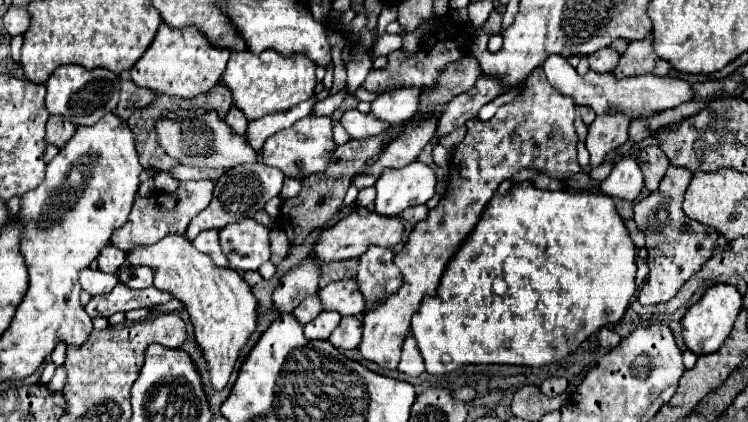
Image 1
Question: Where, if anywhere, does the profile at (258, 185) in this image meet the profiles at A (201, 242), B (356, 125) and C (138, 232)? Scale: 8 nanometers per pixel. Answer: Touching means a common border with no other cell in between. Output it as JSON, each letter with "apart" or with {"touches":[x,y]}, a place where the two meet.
{"A":{"touches":[206,230]},"B":"apart","C":{"touches":[203,209]}}

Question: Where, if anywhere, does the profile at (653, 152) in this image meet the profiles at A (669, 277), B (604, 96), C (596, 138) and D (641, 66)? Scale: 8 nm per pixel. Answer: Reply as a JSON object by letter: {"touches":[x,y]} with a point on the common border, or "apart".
{"A":{"touches":[660,180]},"B":"apart","C":"apart","D":"apart"}

